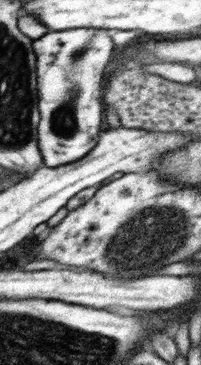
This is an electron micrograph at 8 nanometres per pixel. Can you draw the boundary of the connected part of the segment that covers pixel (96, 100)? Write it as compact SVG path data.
M82 28L72 33L48 30L35 40L40 89L39 149L45 166L56 168L84 159L98 145L98 138L92 136L102 130L102 80L115 52L111 34L102 28Z

